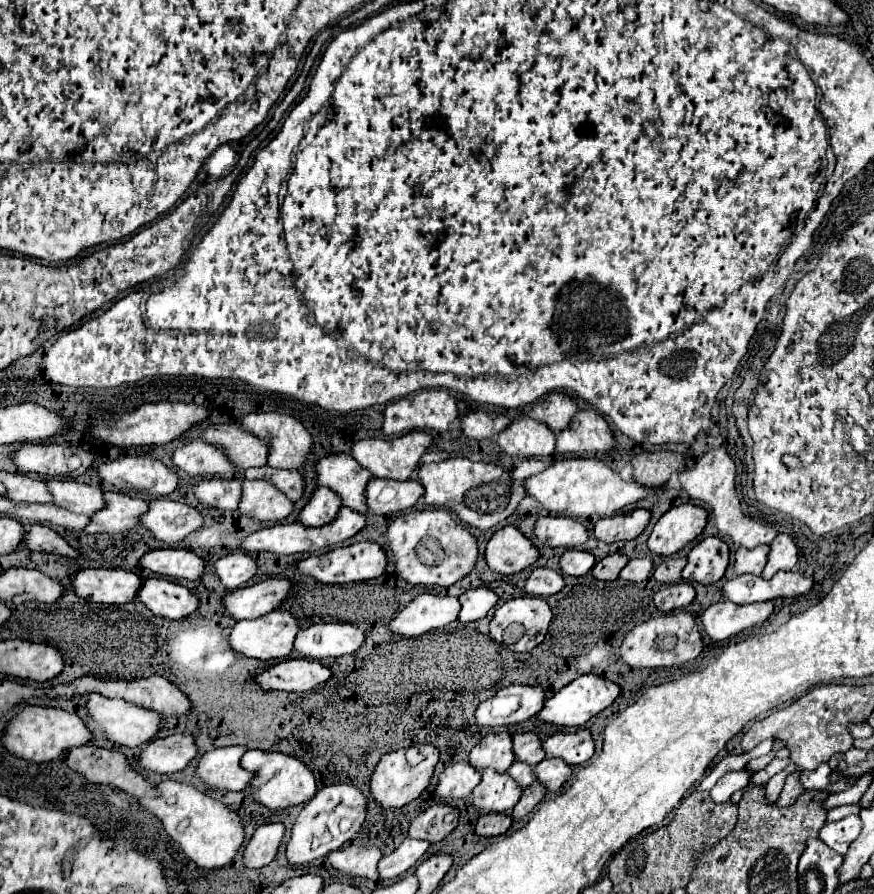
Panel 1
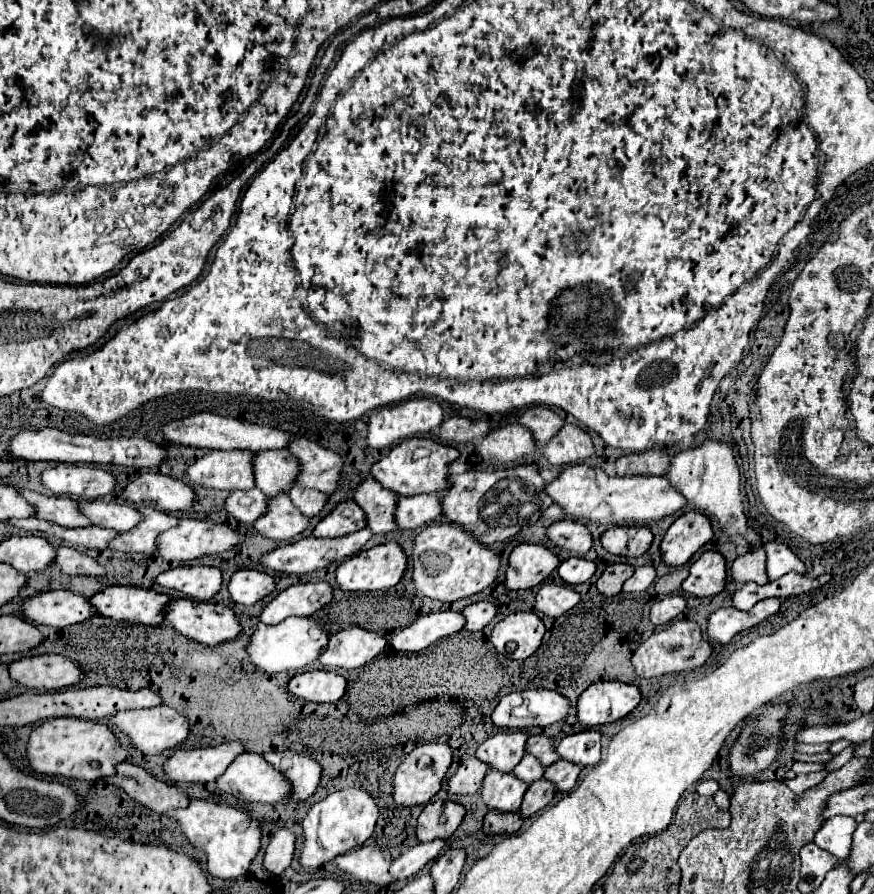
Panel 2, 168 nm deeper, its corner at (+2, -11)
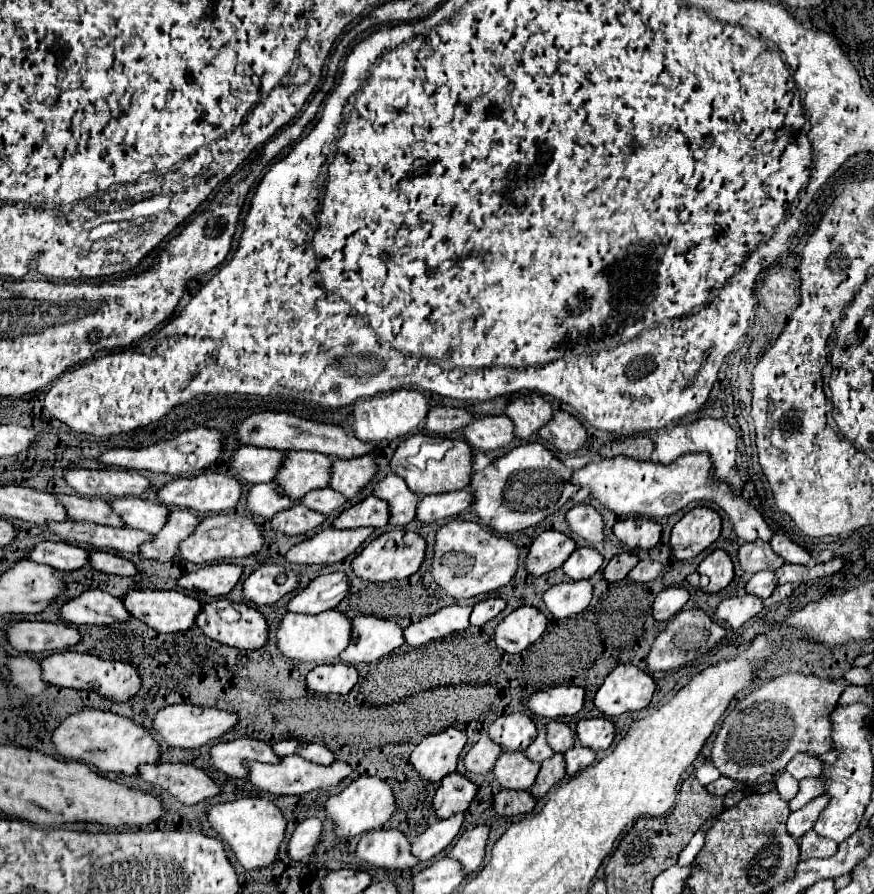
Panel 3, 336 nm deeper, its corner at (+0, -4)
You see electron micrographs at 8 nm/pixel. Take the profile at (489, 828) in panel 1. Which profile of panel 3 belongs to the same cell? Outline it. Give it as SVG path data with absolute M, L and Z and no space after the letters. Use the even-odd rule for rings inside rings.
M501 790L495 796L495 810L501 816L517 816L517 814L525 814L531 812L535 808L537 800L533 798L531 792L519 792L519 790Z

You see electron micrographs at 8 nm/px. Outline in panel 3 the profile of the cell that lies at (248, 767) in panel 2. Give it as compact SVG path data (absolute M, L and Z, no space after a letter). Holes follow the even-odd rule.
M291 754L291 756L283 758L279 764L249 762L249 768L251 768L249 782L253 786L257 786L259 790L265 790L265 792L271 792L271 794L279 794L279 796L307 794L313 790L327 790L331 786L337 786L341 780L345 780L353 774L353 768L343 760L335 760L331 766L321 766L321 764L315 764L315 762L301 758L299 754Z

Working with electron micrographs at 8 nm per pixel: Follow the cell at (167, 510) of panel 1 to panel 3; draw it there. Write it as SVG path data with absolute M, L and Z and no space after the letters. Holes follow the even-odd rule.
M217 514L207 516L197 526L195 534L185 538L179 546L179 556L193 564L215 564L225 558L247 558L263 548L263 534L249 516L239 514Z

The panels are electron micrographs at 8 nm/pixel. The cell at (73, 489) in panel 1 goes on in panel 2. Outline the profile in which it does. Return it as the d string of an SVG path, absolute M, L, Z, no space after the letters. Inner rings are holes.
M77 501L79 509L83 509L83 513L87 513L87 519L97 525L97 527L107 527L107 529L115 529L115 531L127 531L133 529L139 521L141 515L133 505L125 505L125 503L115 503L115 501Z

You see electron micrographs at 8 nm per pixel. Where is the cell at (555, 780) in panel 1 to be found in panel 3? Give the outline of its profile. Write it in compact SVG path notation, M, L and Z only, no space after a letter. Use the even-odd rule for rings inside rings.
M577 744L565 752L565 762L567 762L567 774L575 776L579 770L583 770L595 762L595 752Z

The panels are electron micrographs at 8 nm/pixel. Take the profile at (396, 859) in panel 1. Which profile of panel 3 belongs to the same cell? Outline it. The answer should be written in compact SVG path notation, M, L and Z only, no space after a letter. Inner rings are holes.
M463 812L435 822L413 842L413 854L423 862L431 860L433 856L443 852L455 840L455 836L463 828L463 822L465 822Z

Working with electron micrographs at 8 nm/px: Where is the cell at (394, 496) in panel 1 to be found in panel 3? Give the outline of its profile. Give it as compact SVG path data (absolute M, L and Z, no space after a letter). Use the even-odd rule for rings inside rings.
M473 488L447 492L447 494L431 494L423 496L417 510L417 520L421 522L435 522L453 518L457 514L465 514L471 510L473 504Z

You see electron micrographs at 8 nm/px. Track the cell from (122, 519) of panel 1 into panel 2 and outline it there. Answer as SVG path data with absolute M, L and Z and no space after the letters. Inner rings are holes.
M141 507L139 513L143 513L143 521L135 527L135 529L129 529L127 533L119 533L119 537L115 537L115 541L111 541L109 549L115 549L115 551L121 551L121 553L153 553L157 549L155 545L155 539L161 531L177 525L177 517L171 515L171 513L163 513L163 511L157 511L157 509L151 509L151 507Z

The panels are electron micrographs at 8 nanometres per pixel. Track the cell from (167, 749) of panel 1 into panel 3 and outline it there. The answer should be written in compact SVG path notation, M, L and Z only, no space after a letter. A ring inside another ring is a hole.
M237 738L231 742L219 742L211 748L211 764L233 778L247 778L249 766L247 762L265 762L277 764L281 758L273 752L269 742L261 742L255 738Z

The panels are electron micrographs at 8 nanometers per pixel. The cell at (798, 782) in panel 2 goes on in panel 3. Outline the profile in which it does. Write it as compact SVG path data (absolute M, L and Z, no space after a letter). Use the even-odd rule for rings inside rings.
M789 772L779 774L779 778L777 778L777 792L779 792L781 798L785 798L785 800L795 798L795 794L799 792L799 780L795 780Z

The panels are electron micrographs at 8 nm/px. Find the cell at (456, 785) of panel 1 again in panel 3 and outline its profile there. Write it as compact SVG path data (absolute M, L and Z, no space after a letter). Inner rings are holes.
M489 736L481 738L465 756L465 766L473 774L485 774L493 768L495 760L501 756L501 746L497 746Z

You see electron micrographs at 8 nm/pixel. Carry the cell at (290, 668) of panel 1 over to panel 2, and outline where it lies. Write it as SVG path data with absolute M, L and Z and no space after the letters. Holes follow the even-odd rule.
M309 671L291 677L291 681L287 683L287 691L305 701L331 703L345 693L345 685L345 677L333 671Z

